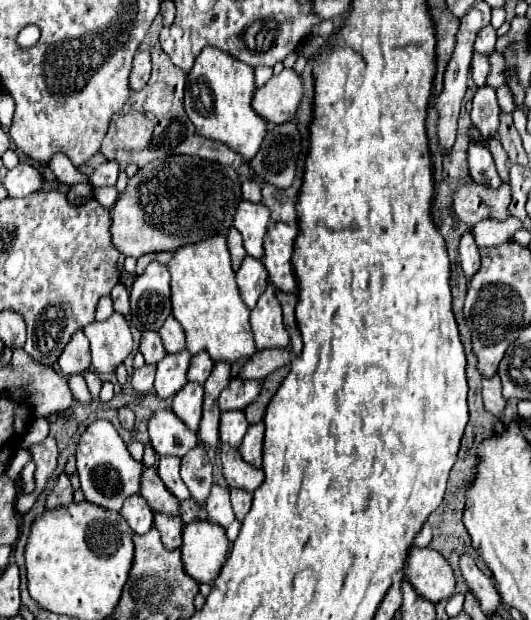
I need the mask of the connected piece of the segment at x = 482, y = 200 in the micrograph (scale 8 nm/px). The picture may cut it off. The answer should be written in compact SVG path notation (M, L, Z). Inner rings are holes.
M469 182L455 192L455 216L471 228L485 218L505 220L509 216L509 202L509 184L503 184L499 190L489 190L479 188L475 182Z

